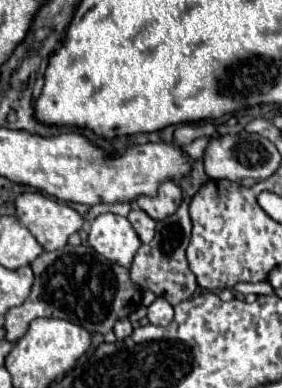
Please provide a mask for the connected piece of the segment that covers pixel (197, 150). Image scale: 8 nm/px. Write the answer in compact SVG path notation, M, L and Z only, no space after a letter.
M205 136L205 138L197 138L197 140L193 140L191 144L183 146L183 152L187 152L187 156L189 156L191 160L201 160L201 158L203 158L203 152L205 152L205 146L207 146L207 142L209 142L209 138L207 138L207 136Z

